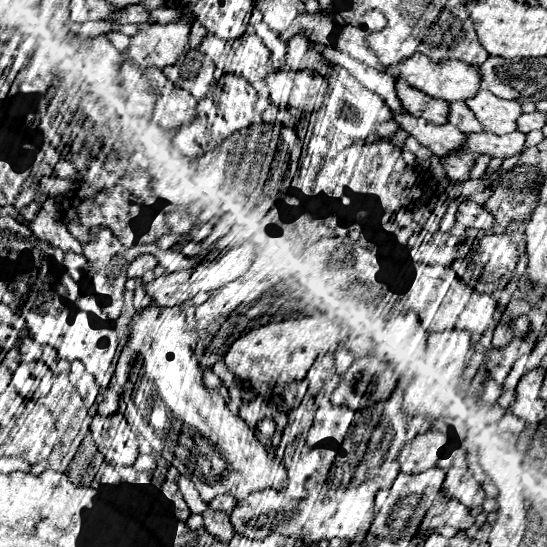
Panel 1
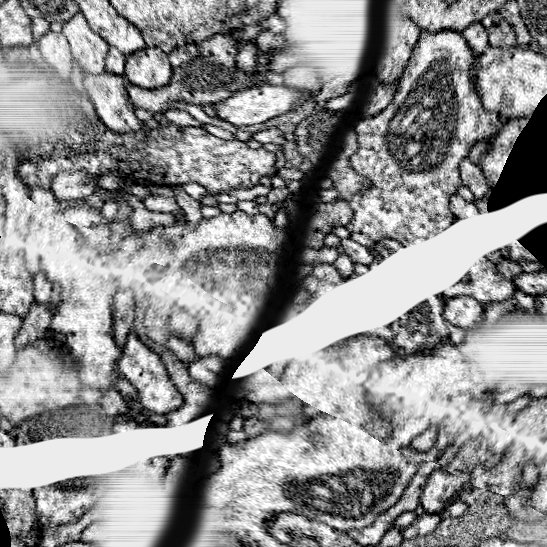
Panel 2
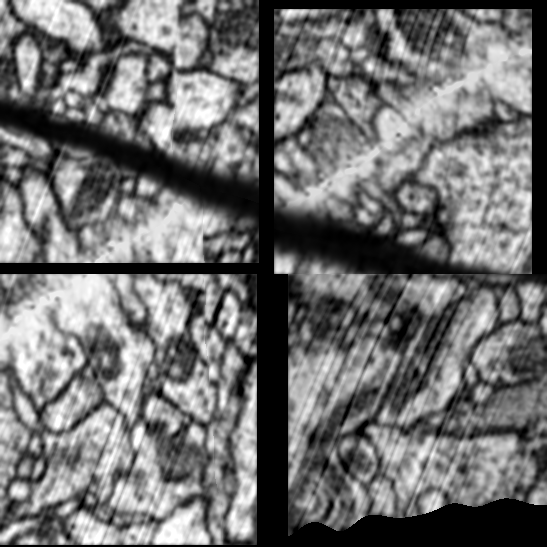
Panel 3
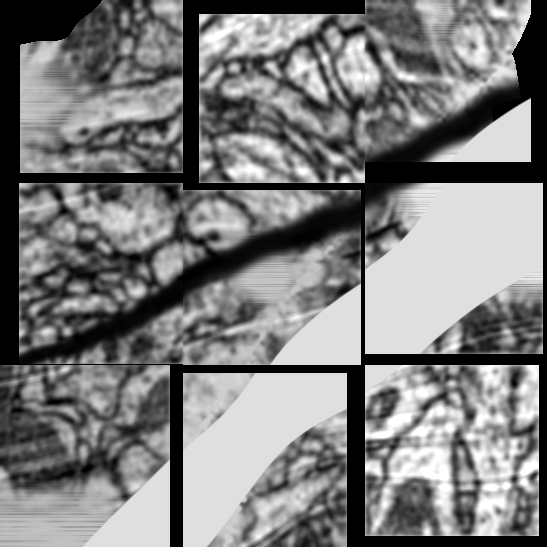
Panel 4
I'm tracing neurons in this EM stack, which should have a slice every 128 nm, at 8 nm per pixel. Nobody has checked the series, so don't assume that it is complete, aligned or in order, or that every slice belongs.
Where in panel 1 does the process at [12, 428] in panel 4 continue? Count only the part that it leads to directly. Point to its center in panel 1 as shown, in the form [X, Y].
[113, 438]

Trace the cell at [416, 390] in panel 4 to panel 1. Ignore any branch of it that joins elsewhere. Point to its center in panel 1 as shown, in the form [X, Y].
[329, 480]

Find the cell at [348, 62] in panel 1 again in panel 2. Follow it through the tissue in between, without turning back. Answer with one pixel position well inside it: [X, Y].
[246, 61]

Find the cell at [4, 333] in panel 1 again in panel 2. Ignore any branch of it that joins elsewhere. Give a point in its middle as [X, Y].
[512, 389]

